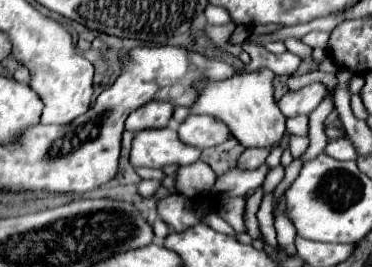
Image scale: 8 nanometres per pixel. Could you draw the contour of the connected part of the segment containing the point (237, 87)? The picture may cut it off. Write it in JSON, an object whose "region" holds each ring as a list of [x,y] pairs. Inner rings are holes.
{"region":[[[259,69],[253,73],[233,75],[223,81],[207,81],[203,79],[203,85],[199,89],[199,95],[191,107],[191,113],[207,113],[221,121],[225,121],[237,141],[245,149],[249,147],[271,147],[281,141],[285,135],[285,117],[275,101],[273,95],[273,77],[275,73],[269,69]]]}

